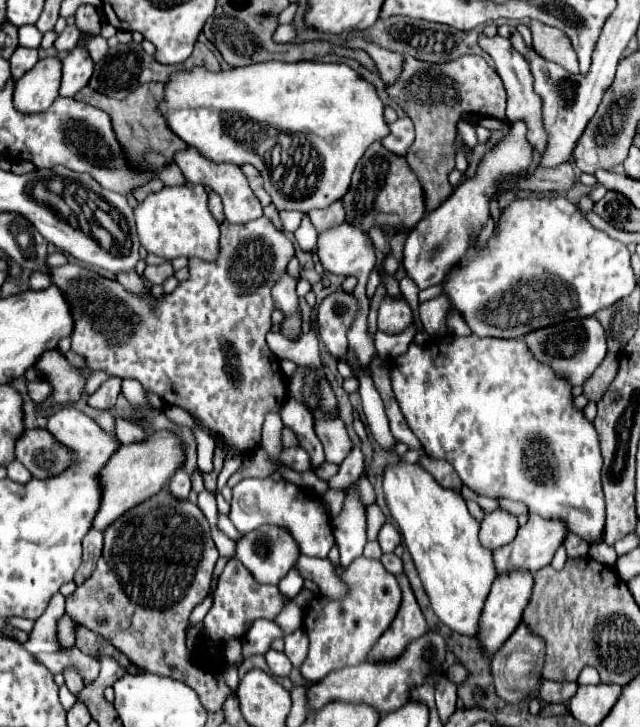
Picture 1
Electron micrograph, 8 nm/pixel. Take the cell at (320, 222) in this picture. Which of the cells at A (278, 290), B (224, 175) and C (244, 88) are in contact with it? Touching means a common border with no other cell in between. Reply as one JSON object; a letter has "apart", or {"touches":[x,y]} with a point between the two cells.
{"A":"apart","B":"apart","C":{"touches":[325,206]}}

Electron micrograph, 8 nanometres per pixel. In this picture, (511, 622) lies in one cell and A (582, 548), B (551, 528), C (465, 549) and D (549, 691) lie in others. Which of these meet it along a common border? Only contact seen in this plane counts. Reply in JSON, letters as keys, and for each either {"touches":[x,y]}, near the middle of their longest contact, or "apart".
{"A":"apart","B":{"touches":[517,569]},"C":{"touches":[483,606]},"D":"apart"}

